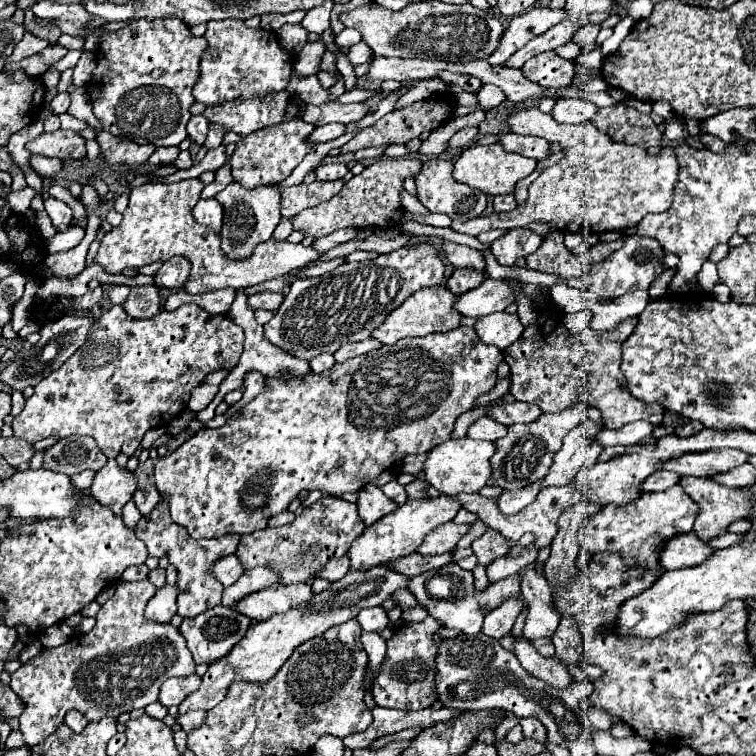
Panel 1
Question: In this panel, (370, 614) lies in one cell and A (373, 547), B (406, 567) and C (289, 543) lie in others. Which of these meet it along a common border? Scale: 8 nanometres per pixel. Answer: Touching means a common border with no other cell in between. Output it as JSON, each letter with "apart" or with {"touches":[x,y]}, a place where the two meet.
{"A":"apart","B":"apart","C":"apart"}

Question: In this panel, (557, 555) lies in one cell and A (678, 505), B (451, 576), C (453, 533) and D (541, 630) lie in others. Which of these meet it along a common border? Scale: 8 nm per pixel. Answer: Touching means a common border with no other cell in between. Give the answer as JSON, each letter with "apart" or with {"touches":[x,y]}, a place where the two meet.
{"A":{"touches":[583,525]},"B":"apart","C":"apart","D":{"touches":[546,579]}}

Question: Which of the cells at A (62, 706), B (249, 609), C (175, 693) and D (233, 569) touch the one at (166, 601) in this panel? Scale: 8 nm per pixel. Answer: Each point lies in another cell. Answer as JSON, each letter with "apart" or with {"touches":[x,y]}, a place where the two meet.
{"A":{"touches":[147,617]},"B":"apart","C":"apart","D":"apart"}

